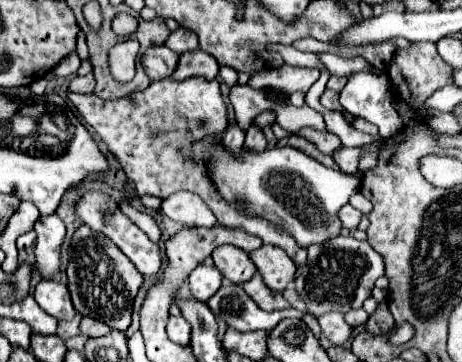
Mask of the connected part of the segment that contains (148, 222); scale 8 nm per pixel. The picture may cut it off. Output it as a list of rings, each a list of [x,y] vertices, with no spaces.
[[[123,198],[121,210],[123,210],[123,212],[149,236],[151,242],[159,242],[159,240],[161,240],[161,228],[159,228],[159,224],[155,222],[155,218],[149,216],[147,212],[139,212],[139,210],[131,204],[129,198]]]

